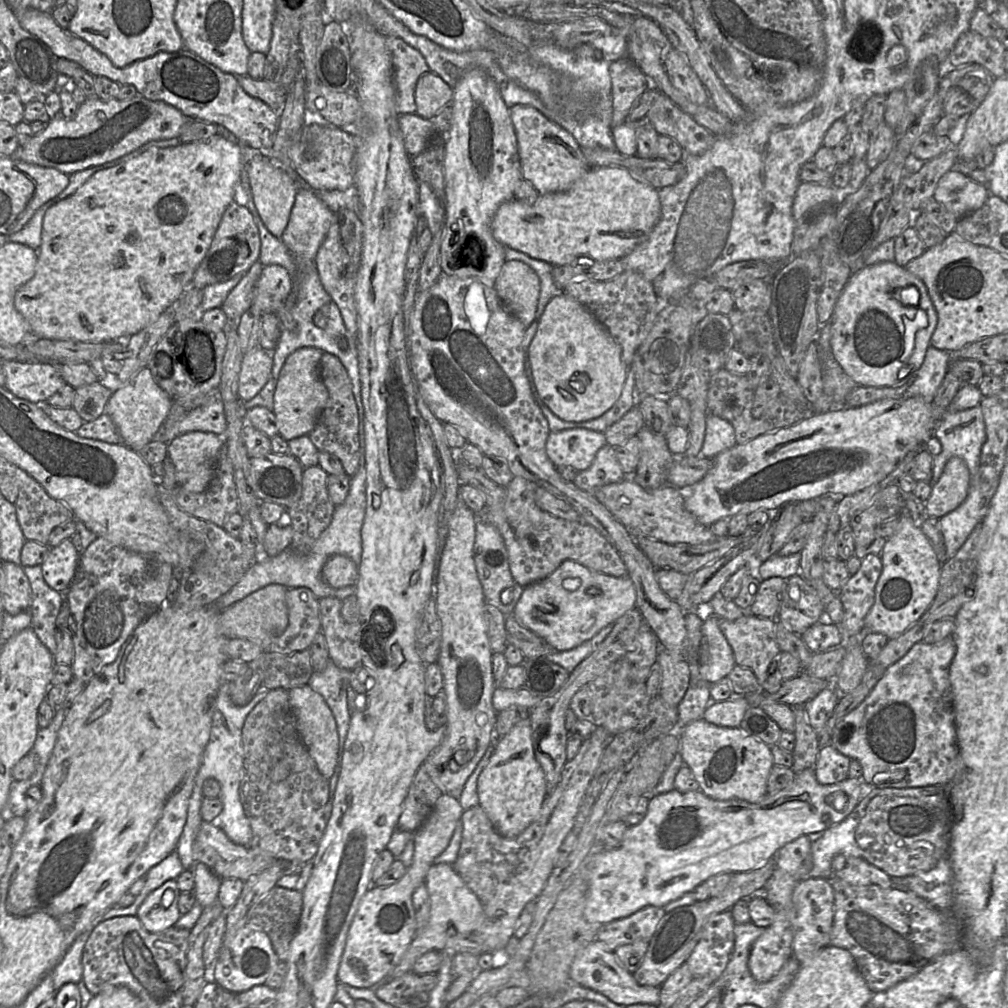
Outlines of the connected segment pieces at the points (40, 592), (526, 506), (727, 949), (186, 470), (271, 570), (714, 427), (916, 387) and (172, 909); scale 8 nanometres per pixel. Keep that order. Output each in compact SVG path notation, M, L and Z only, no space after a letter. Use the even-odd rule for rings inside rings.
M41 565L21 566L29 580L32 593L30 614L32 628L52 655L56 654L55 622L64 599L64 593L50 588L42 575Z
M514 476L506 489L504 504L499 509L484 508L478 519L497 528L503 538L510 573L514 581L525 588L552 574L564 561L574 561L582 566L613 577L628 575L618 553L592 526L583 521L556 518L541 510L535 502L539 486L521 476Z
M730 909L710 916L702 929L698 943L685 961L694 978L720 978L733 951L734 925Z
M193 431L168 443L168 459L174 465L177 485L191 493L202 493L210 485L223 438L212 432Z
M359 424L358 428L360 444L358 470L355 475L350 478L349 492L345 501L341 505L335 506L329 526L316 540L310 551L306 554L298 554L290 548L287 548L273 557L260 556L258 552L258 561L249 568L236 585L218 598L211 607L215 608L217 611L224 611L234 603L270 584L280 584L287 589L304 587L311 590L318 600L324 597L333 597L343 602L348 597L354 595L355 585L345 586L339 589L328 585L322 578L322 568L326 561L336 554L350 558L357 566L359 566L361 561L361 530L366 511L366 459L364 459L364 453L362 454L361 424Z
M707 414L700 456L713 459L719 453L732 448L735 444L736 439L733 425L723 418Z
M929 346L922 366L915 372L915 378L908 386L905 396L921 397L932 405L949 365L951 353Z
M168 880L159 888L150 892L137 910L136 917L150 933L160 933L173 927L180 918L178 898L180 891L175 880ZM167 890L173 892L173 900L168 907L163 907L163 895Z

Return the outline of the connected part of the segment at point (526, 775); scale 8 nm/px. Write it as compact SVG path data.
M529 718L518 722L501 737L478 778L477 792L479 805L503 837L517 837L538 817L547 796L546 780L535 758Z

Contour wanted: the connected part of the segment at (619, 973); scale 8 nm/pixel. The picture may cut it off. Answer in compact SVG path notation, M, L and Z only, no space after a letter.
M598 940L591 942L575 957L570 969L570 979L573 984L597 991L622 1006L638 1003L659 1005L659 987L639 985L617 960L614 951Z

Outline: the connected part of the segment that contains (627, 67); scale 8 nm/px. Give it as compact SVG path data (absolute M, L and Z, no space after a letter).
M630 57L619 59L612 63L610 77L614 128L626 120L632 105L652 85L652 82Z

